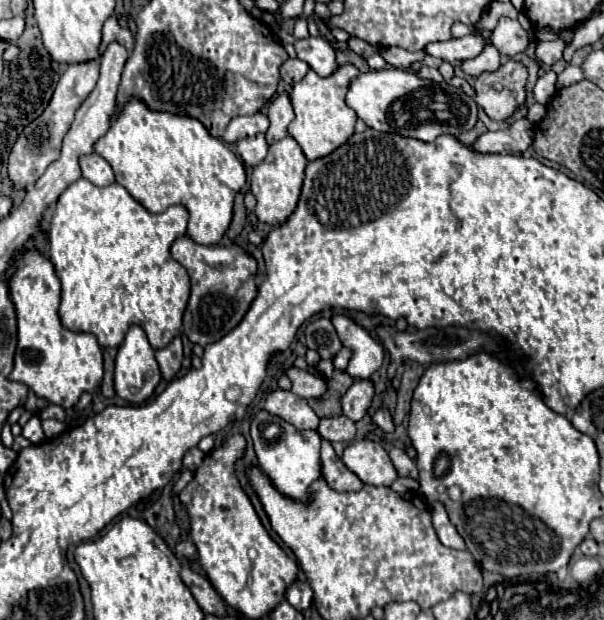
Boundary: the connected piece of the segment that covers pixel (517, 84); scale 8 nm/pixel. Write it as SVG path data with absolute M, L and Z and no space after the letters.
M508 61L508 65L502 65L500 71L482 73L476 77L474 101L486 111L490 119L504 121L520 103L524 103L526 77L528 73L524 65Z

